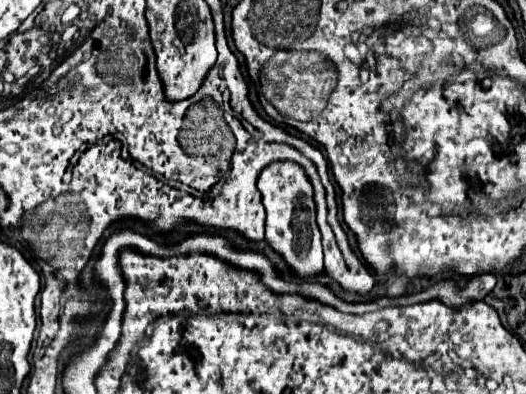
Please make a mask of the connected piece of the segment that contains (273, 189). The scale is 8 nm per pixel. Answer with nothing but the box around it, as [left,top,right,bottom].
[257,161,323,279]

